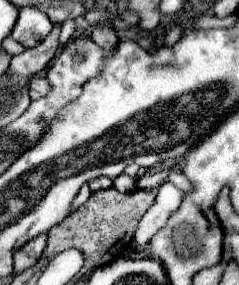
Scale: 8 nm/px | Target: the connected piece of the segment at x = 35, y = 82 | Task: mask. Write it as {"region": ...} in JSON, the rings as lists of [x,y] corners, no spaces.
{"region":[[[33,77],[29,81],[29,95],[31,95],[33,101],[35,99],[41,99],[47,91],[49,91],[49,83],[45,81],[45,77]]]}

